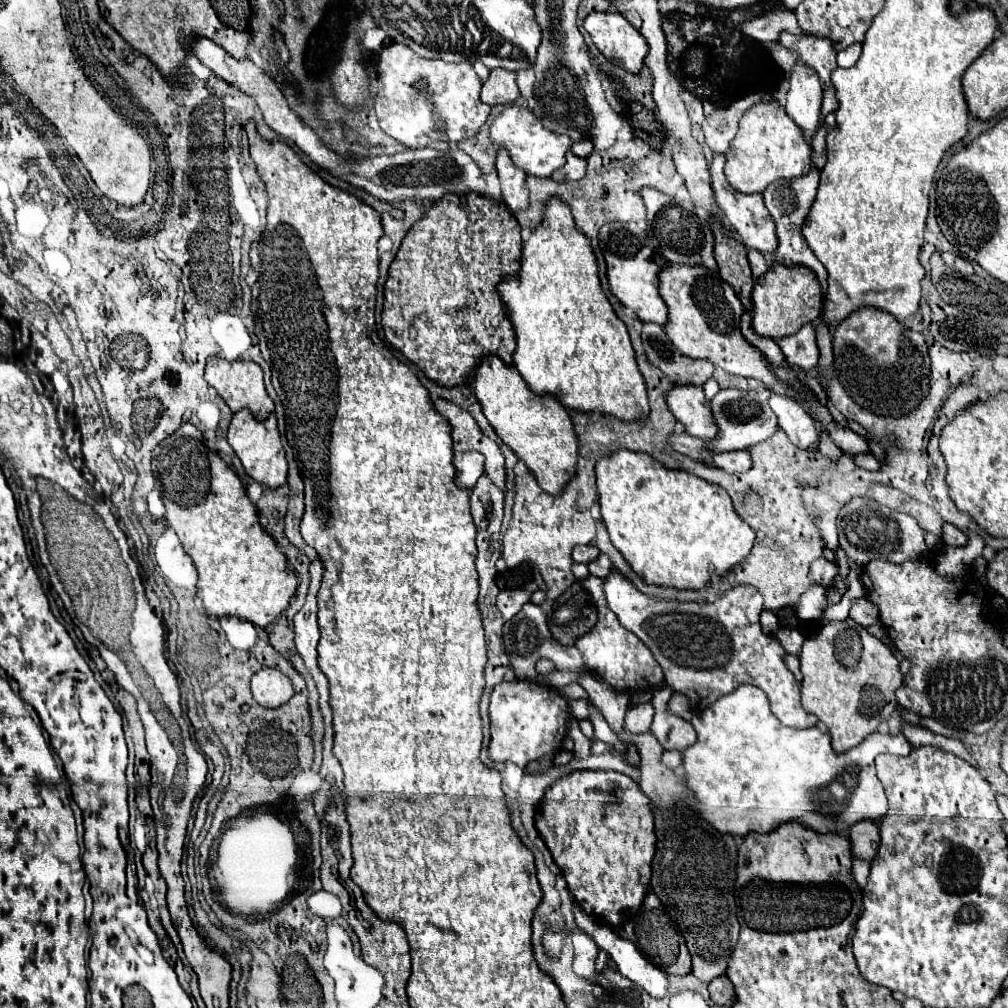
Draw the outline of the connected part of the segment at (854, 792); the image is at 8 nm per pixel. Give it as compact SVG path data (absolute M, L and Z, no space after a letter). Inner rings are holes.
M739 685L733 693L723 695L699 715L695 713L691 725L697 731L697 743L683 753L685 787L699 801L695 809L715 831L733 837L747 833L769 833L783 823L797 821L817 833L847 835L849 827L863 819L879 821L887 813L887 797L883 785L875 775L875 757L881 753L909 755L911 745L903 735L871 733L857 747L843 755L835 755L829 745L829 735L811 729L791 729L781 725L773 715L767 695L755 685Z

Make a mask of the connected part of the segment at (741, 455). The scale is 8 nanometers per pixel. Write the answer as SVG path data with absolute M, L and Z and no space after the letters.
M729 451L729 453L719 453L713 457L713 465L725 473L743 473L751 467L749 451Z

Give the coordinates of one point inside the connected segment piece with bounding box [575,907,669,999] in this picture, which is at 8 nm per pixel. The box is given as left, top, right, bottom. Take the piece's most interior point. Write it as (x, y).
(629, 961)

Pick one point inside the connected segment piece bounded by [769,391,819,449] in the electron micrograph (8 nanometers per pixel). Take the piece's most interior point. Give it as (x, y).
(800, 428)

